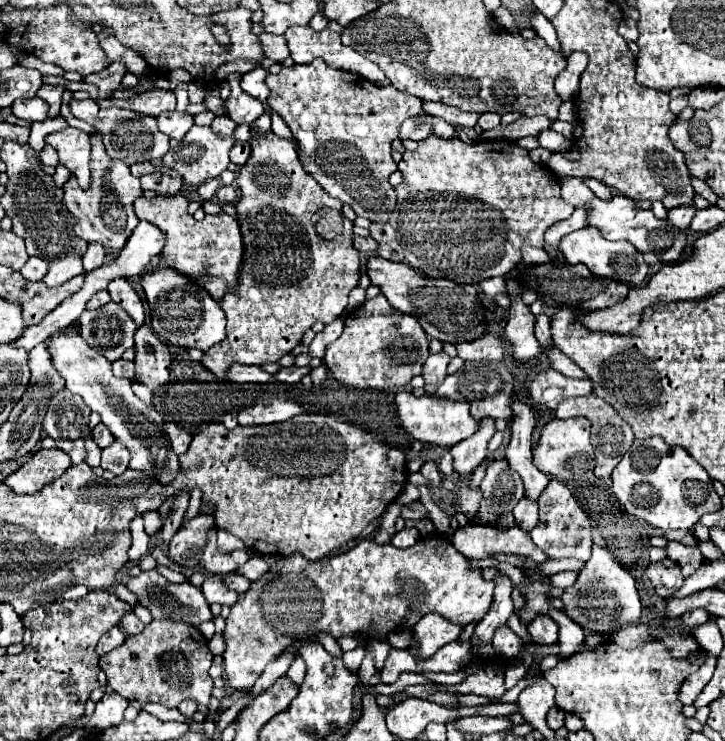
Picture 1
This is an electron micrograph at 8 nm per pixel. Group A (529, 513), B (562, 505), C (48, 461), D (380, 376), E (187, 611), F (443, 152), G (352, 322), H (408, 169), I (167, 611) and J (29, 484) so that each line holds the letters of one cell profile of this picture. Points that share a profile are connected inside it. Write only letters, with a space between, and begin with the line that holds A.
A
B
C J
D G
E I
F H

